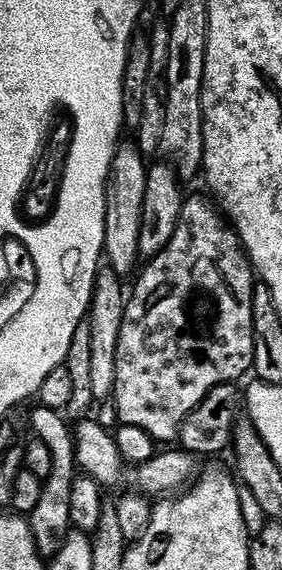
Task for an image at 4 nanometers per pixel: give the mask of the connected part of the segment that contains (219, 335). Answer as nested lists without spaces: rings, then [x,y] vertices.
[[[188,196],[184,207],[181,209],[180,222],[175,227],[175,235],[171,235],[171,243],[162,253],[156,254],[153,261],[145,270],[140,270],[141,278],[137,286],[131,289],[125,302],[125,318],[123,319],[123,331],[119,331],[119,351],[117,352],[117,367],[115,387],[113,388],[112,404],[117,404],[117,417],[121,425],[139,427],[152,435],[154,441],[176,442],[181,436],[181,428],[185,420],[207,399],[207,395],[215,387],[220,385],[232,385],[240,382],[240,377],[245,372],[253,369],[253,356],[255,355],[255,343],[257,338],[253,335],[253,291],[255,288],[255,270],[253,262],[249,260],[236,229],[218,211],[218,208],[201,197]]]

